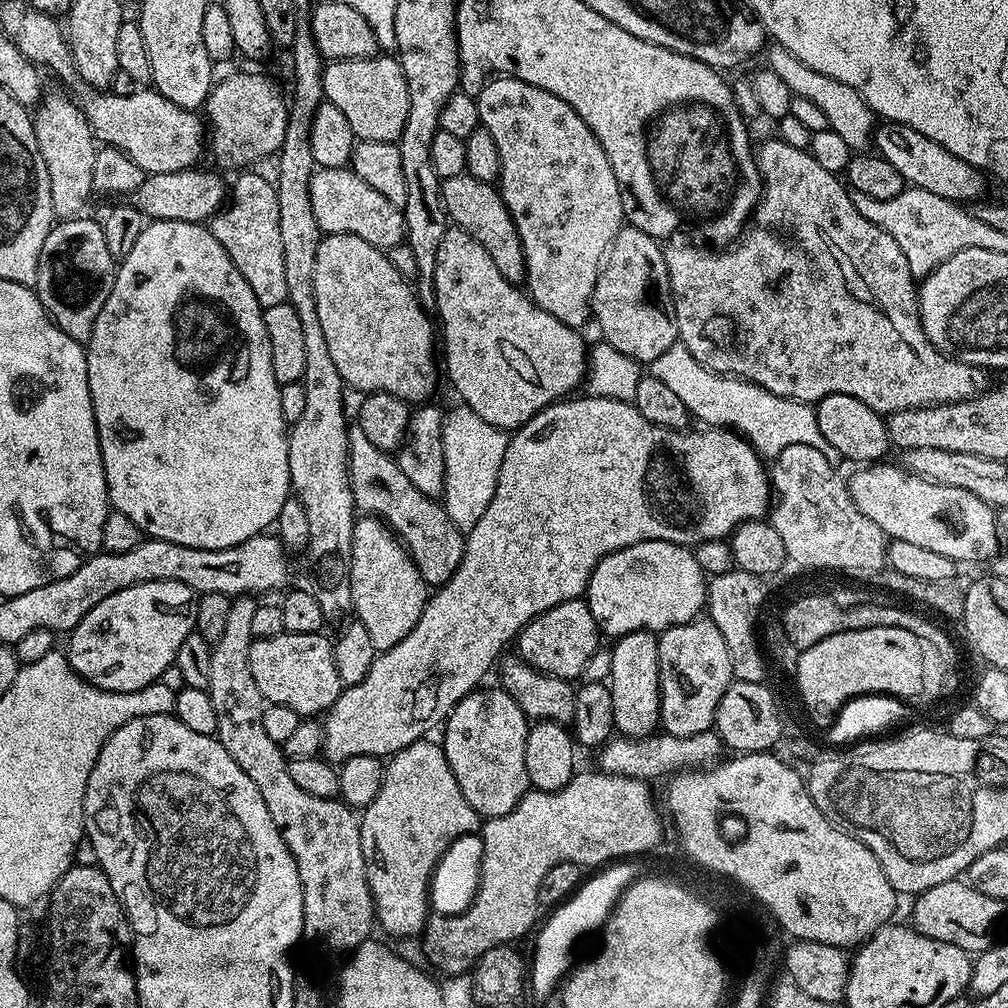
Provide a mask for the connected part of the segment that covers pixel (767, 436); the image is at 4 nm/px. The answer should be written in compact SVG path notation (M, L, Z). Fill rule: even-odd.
M679 342L670 346L666 354L658 354L650 365L650 375L658 378L686 406L689 417L701 420L701 425L713 428L727 428L741 436L764 458L775 458L786 446L814 446L826 462L834 465L841 463L842 457L826 438L822 438L822 430L818 430L816 409L811 404L803 404L801 400L782 398L770 390L739 376L712 372L702 366Z

